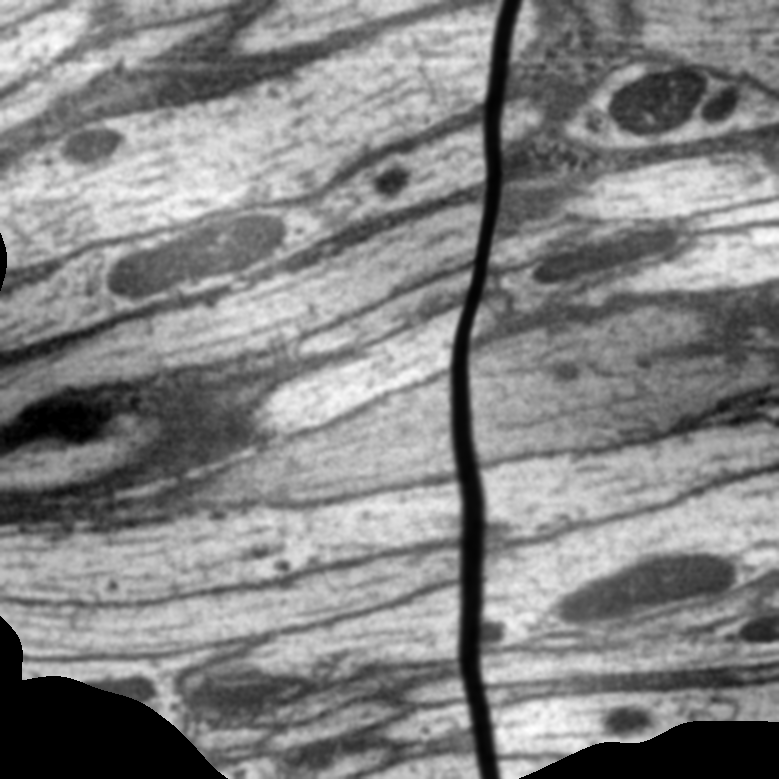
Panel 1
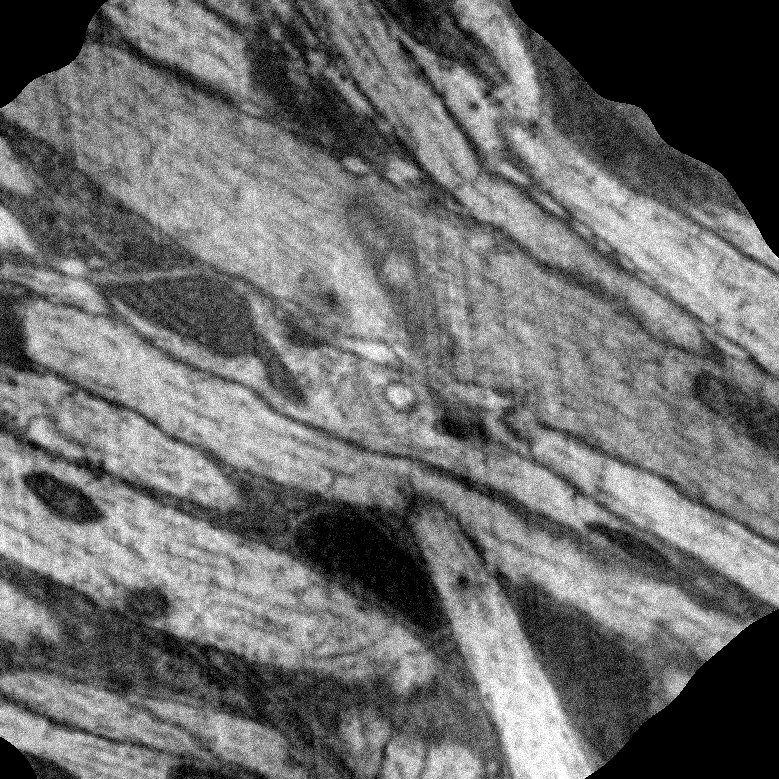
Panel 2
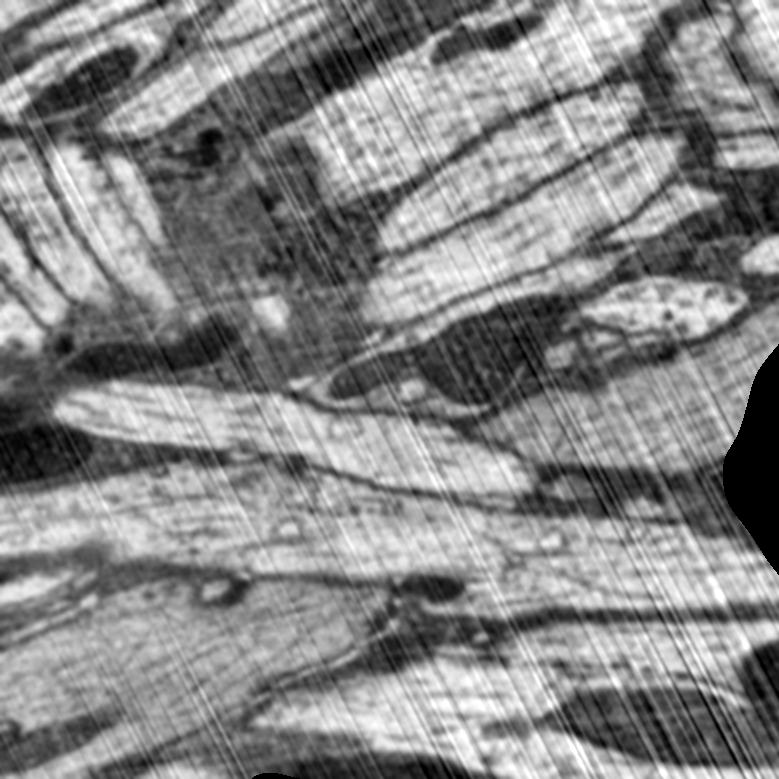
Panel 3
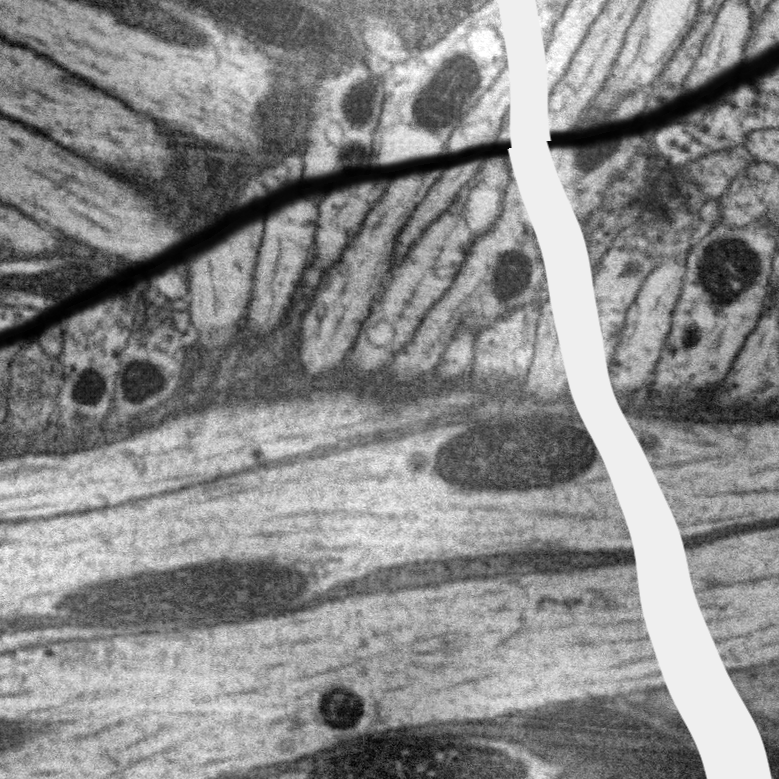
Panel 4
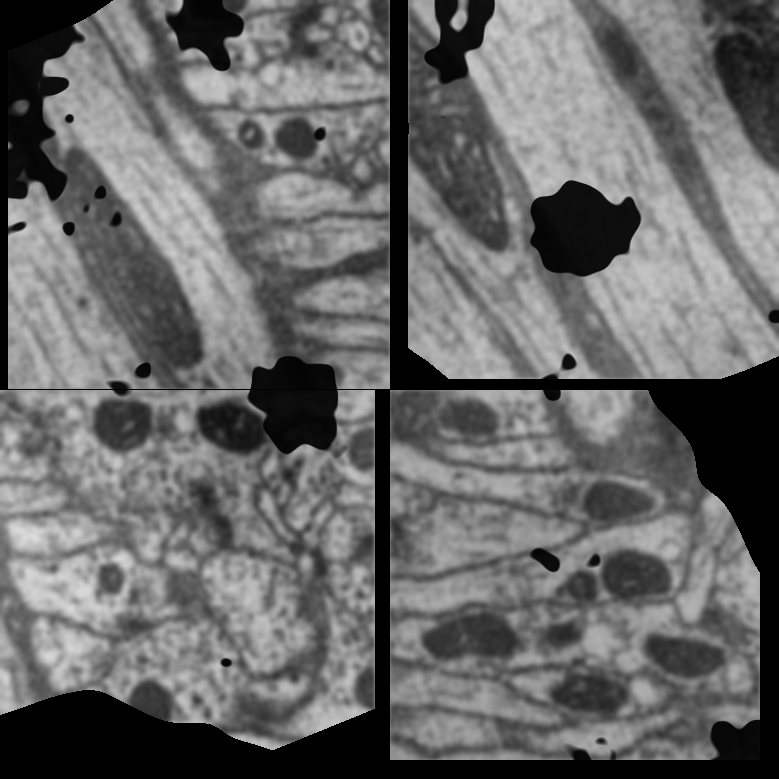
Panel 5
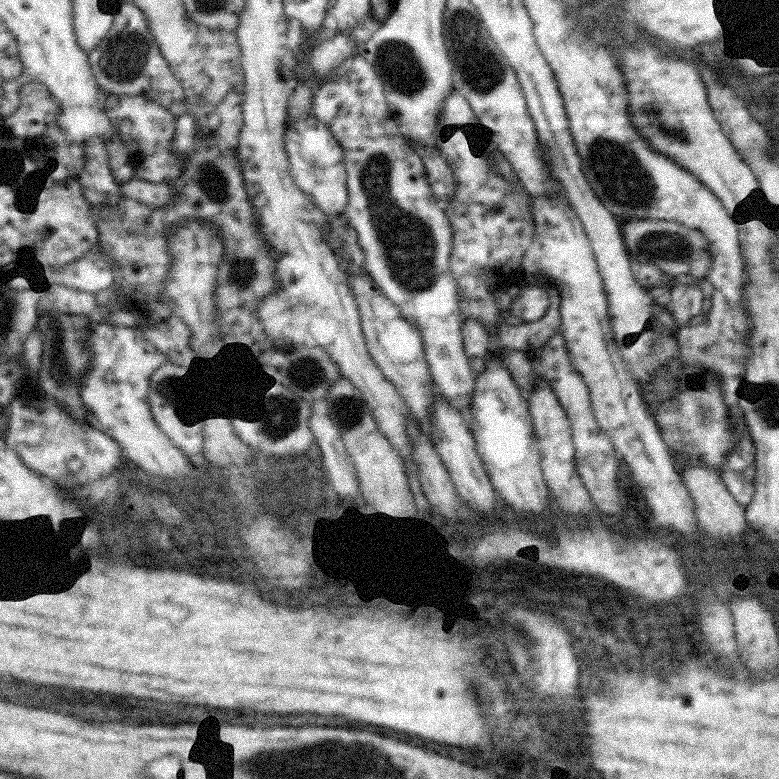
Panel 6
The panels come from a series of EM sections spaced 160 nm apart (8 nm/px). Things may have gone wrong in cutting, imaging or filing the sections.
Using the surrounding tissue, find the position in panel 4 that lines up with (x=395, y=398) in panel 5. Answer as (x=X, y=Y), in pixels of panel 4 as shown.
(x=110, y=261)

